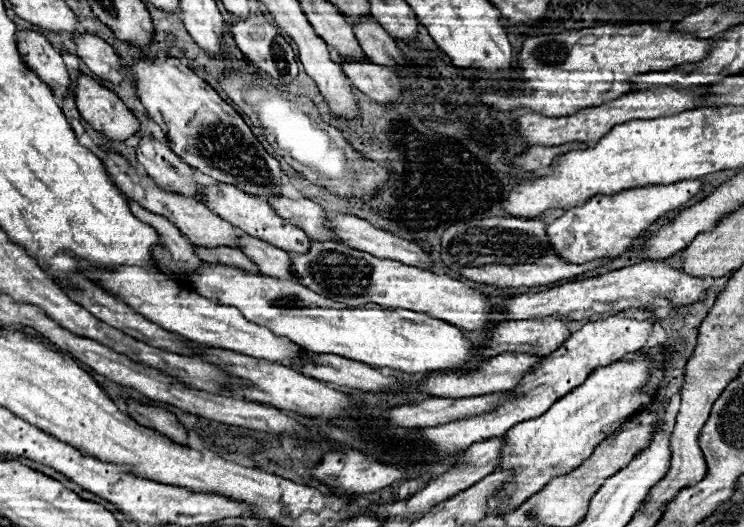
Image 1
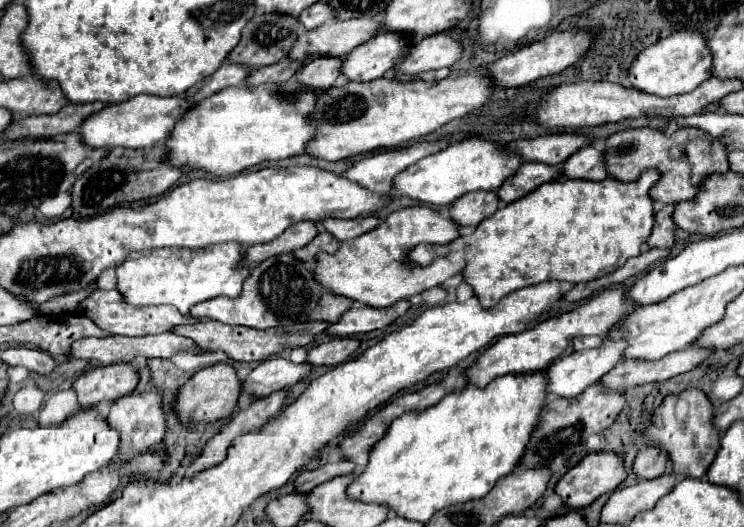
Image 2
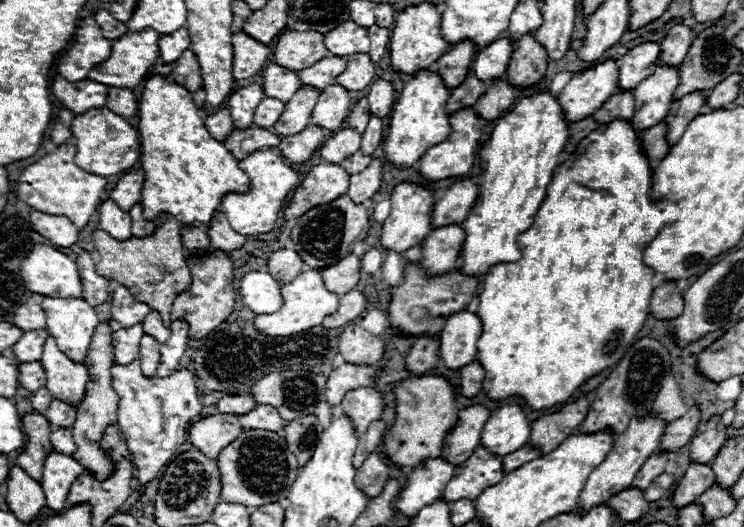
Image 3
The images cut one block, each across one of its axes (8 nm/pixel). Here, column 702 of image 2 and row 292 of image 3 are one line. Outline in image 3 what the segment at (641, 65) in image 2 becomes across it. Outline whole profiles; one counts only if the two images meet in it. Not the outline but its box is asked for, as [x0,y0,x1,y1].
[20,244,82,296]

